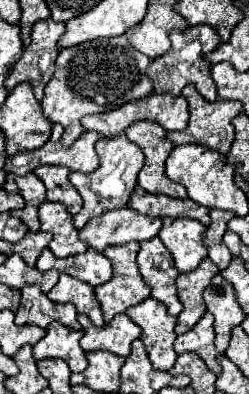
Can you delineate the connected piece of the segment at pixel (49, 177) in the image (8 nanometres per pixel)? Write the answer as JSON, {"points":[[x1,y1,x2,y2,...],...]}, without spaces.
{"points":[[41,165,33,171,45,185,47,189,47,201,61,201,71,209,71,215,77,215,81,211,81,197,77,189,69,183,69,169,67,167,51,167,51,165]]}

